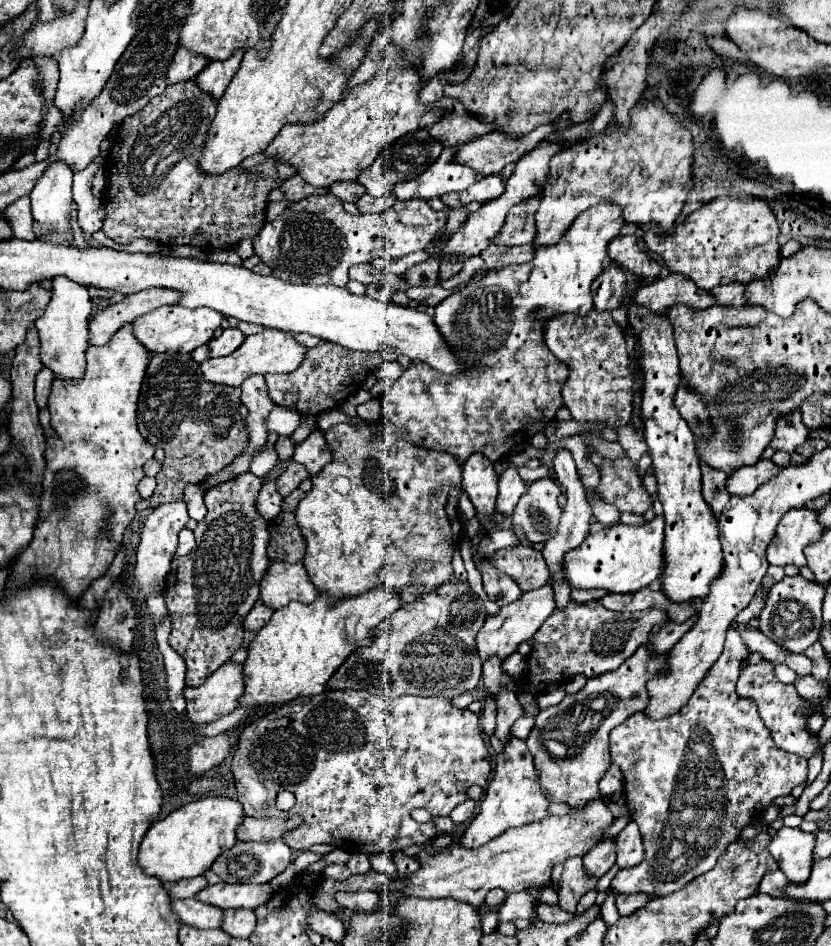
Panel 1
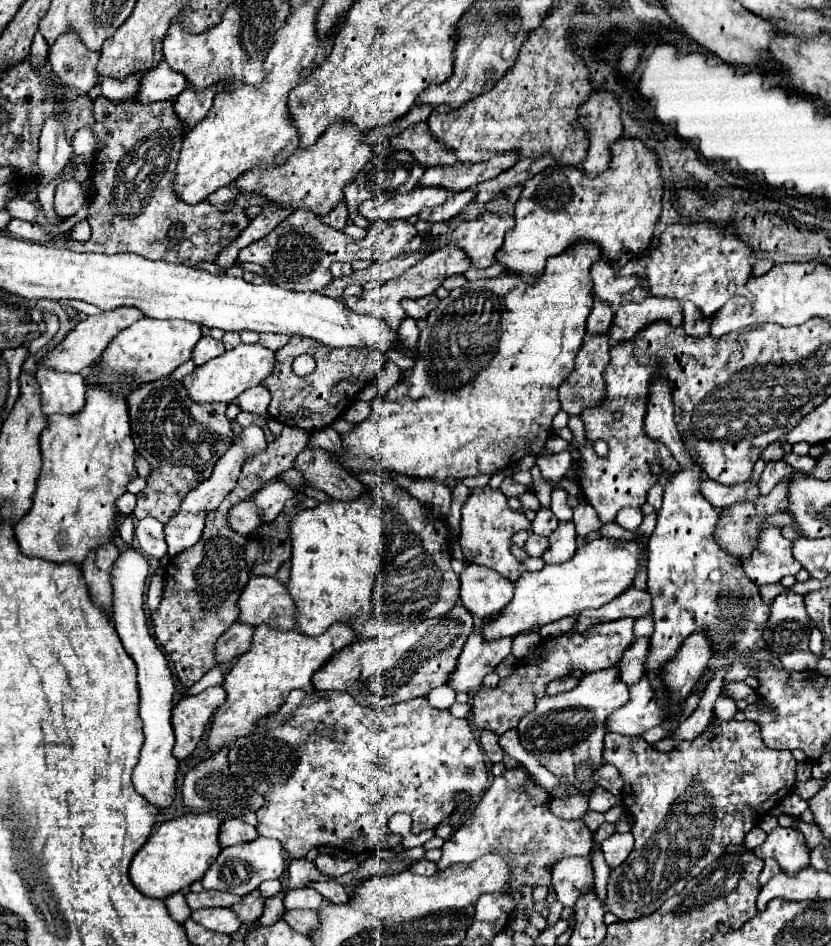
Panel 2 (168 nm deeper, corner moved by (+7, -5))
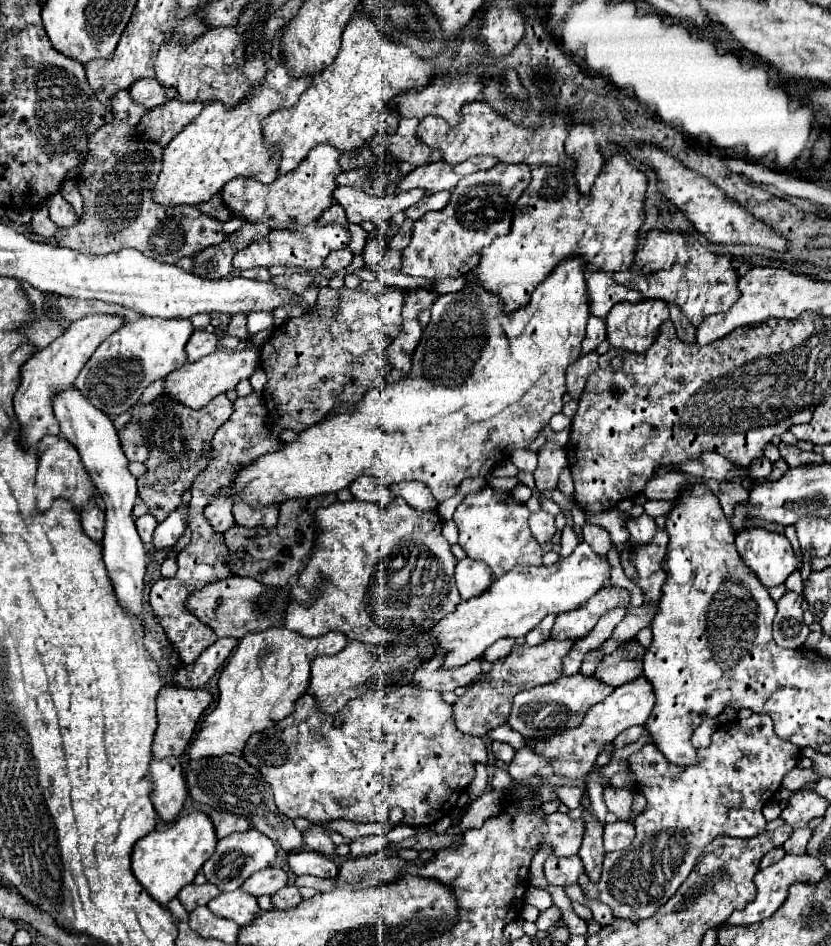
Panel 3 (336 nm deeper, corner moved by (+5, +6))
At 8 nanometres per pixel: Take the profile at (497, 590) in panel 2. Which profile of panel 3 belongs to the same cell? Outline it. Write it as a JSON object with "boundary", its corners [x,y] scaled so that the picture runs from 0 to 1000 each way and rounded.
{"boundary":[[[558,590],[551,594],[546,611],[556,634],[573,632],[575,628],[582,628],[582,624],[587,624],[594,617],[592,603],[585,596],[566,590]]]}

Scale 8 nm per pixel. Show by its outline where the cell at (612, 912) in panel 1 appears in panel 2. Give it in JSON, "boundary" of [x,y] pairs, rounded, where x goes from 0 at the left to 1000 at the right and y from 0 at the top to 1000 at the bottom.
{"boundary":[[[717,891],[712,893],[712,904],[710,906],[712,906],[712,919],[715,919],[715,938],[717,938],[720,948],[727,952],[727,948],[729,948],[729,929],[732,929],[734,916],[729,914],[727,904],[722,902],[722,895],[717,895]]]}

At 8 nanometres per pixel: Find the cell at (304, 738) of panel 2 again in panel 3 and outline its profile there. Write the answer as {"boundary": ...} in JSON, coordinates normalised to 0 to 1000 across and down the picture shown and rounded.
{"boundary":[[[484,725],[481,729],[474,729],[474,732],[443,732],[443,734],[436,734],[426,740],[421,740],[407,755],[390,755],[387,751],[383,751],[380,746],[380,740],[375,738],[375,734],[366,734],[356,740],[356,748],[349,757],[344,757],[339,763],[330,765],[327,770],[318,772],[318,774],[308,774],[298,780],[294,793],[291,793],[291,801],[306,810],[318,822],[320,827],[327,831],[330,835],[330,848],[335,852],[335,856],[347,863],[349,867],[356,867],[356,865],[368,865],[373,867],[375,871],[380,873],[387,873],[392,869],[400,869],[400,867],[421,867],[421,869],[457,869],[457,871],[467,871],[467,863],[469,863],[469,856],[474,852],[484,854],[486,856],[486,865],[484,865],[484,871],[489,873],[513,873],[517,869],[527,869],[532,863],[542,860],[549,852],[549,846],[554,844],[554,839],[566,831],[566,827],[570,825],[570,808],[573,805],[580,805],[585,808],[587,803],[587,793],[585,793],[585,784],[582,780],[578,778],[566,778],[566,776],[558,776],[551,772],[549,767],[549,761],[546,761],[546,753],[544,753],[544,746],[539,742],[534,742],[534,738],[525,732],[525,729],[503,729],[503,727],[496,727],[496,725]]]}

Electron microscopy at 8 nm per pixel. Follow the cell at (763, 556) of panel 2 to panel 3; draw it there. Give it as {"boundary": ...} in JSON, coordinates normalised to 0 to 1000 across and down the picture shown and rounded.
{"boundary":[[[900,558],[886,564],[886,579],[922,622],[941,617],[960,600],[960,586],[946,567],[919,558]]]}

